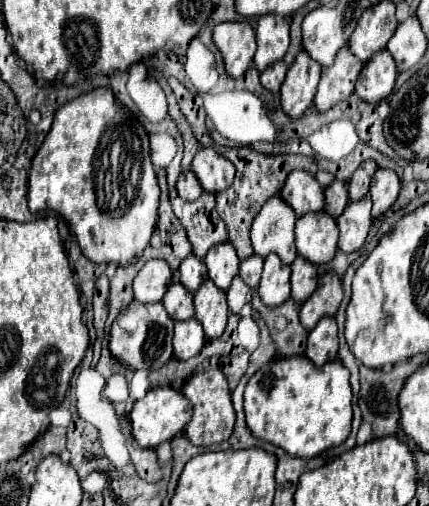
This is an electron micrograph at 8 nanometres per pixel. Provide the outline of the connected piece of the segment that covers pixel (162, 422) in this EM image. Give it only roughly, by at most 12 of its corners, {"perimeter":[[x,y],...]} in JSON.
{"perimeter":[[150,389],[130,411],[132,437],[156,449],[182,433],[190,401]]}

